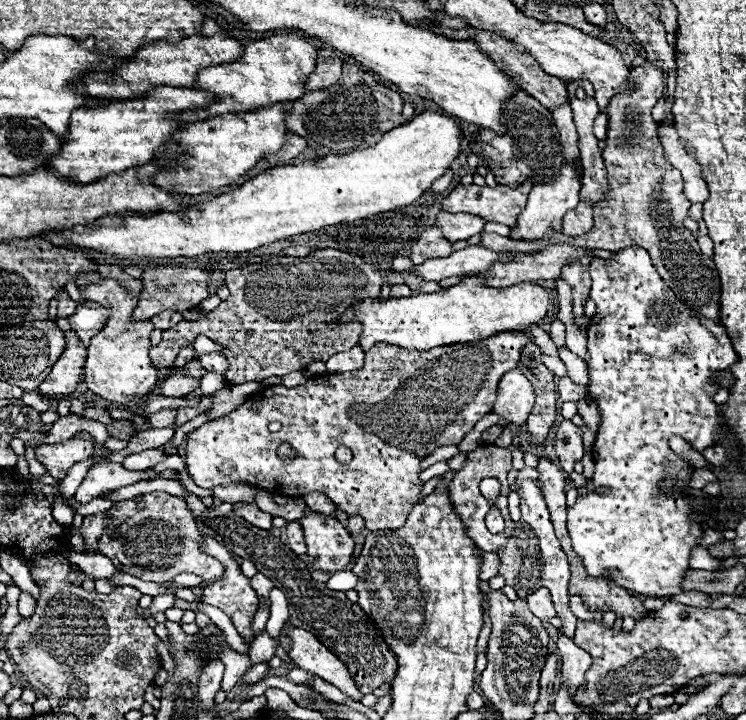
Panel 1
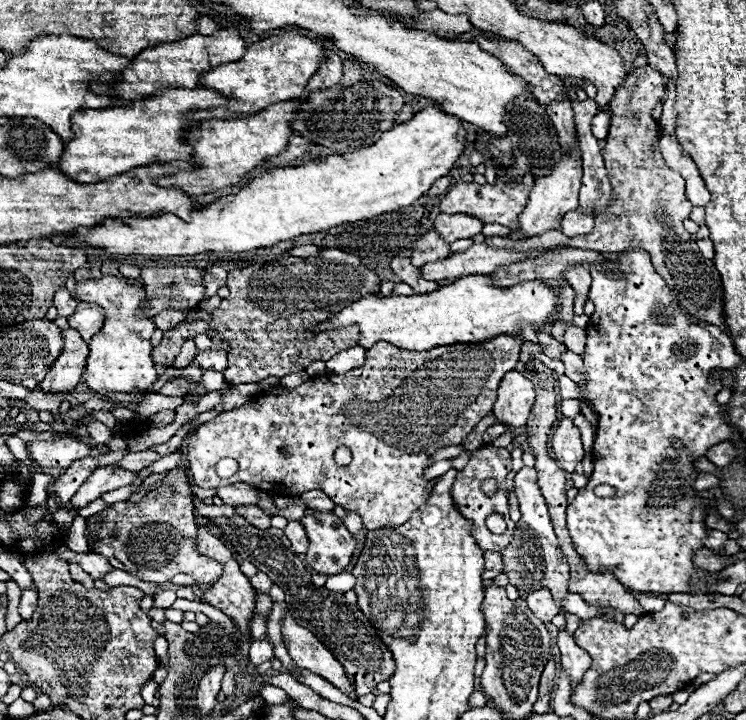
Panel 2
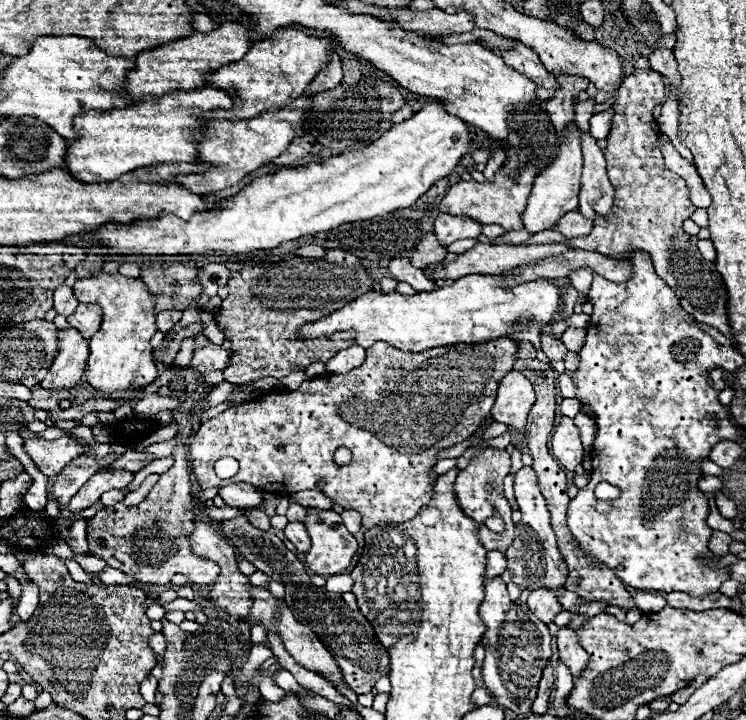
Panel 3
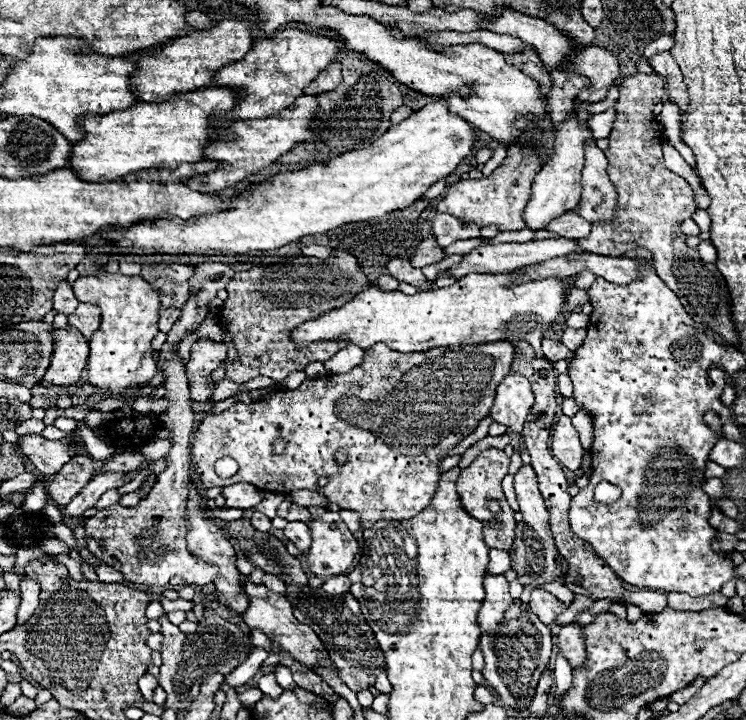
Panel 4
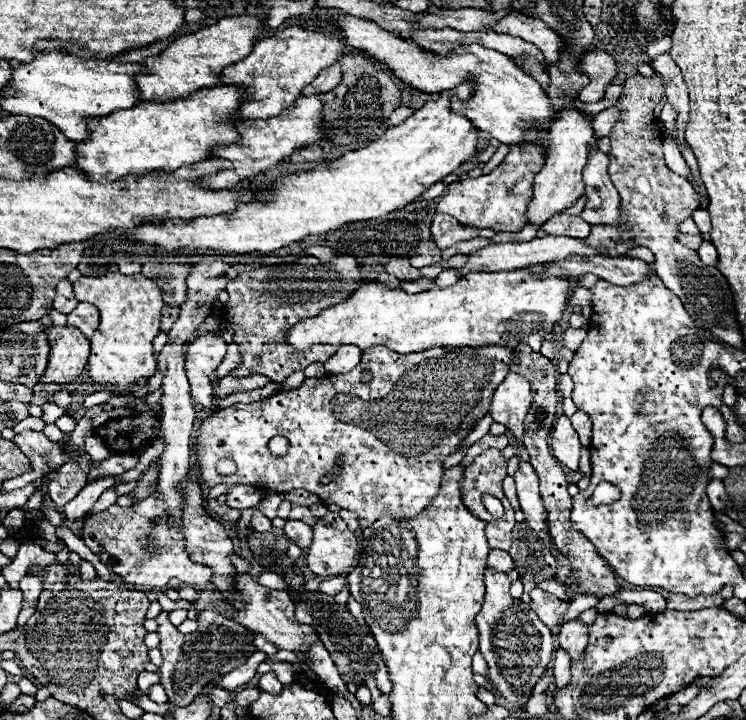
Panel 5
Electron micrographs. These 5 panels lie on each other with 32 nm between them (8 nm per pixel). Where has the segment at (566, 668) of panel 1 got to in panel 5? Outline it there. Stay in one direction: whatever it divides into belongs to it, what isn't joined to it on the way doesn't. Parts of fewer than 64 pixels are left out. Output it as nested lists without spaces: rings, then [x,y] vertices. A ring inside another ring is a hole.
[[[574,618],[570,622],[562,624],[560,636],[558,636],[560,648],[564,648],[572,660],[580,660],[584,656],[584,648],[588,644],[588,624]]]

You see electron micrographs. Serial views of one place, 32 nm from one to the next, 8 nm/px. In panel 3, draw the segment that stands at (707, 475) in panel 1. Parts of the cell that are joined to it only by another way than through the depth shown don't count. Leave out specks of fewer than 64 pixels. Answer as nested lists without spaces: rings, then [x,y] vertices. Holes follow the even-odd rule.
[[[702,476],[702,478],[698,480],[698,488],[700,488],[702,492],[708,492],[708,494],[718,494],[718,492],[722,490],[722,482],[720,482],[720,478],[716,478],[716,476]]]

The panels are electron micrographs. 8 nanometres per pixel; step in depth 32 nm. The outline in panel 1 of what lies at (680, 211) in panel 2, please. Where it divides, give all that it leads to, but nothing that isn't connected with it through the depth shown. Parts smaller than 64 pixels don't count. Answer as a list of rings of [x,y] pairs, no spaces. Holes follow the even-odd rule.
[[[646,62],[644,66],[632,68],[628,80],[636,88],[616,94],[604,110],[608,114],[608,136],[602,158],[608,172],[610,192],[606,206],[594,208],[594,228],[580,238],[554,232],[543,239],[532,241],[513,240],[495,233],[482,232],[480,245],[496,251],[523,253],[542,250],[547,245],[559,243],[608,252],[640,246],[650,252],[654,268],[674,290],[678,300],[686,304],[686,308],[690,308],[696,316],[722,324],[718,270],[714,268],[712,258],[700,252],[696,238],[682,224],[692,202],[684,196],[684,182],[680,178],[680,172],[674,170],[662,154],[658,122],[654,122],[650,114],[656,102],[664,96],[664,74],[658,66]]]

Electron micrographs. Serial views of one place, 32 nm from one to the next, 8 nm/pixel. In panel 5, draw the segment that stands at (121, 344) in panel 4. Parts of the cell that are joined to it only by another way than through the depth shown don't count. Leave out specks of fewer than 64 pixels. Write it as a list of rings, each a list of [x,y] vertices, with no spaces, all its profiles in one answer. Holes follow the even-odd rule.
[[[108,272],[100,278],[80,276],[74,282],[74,294],[80,302],[90,302],[100,308],[100,326],[90,338],[90,360],[88,374],[94,384],[106,386],[130,386],[140,378],[156,374],[156,356],[152,340],[160,332],[162,310],[166,308],[164,292],[156,280],[148,280],[142,274],[120,274]]]

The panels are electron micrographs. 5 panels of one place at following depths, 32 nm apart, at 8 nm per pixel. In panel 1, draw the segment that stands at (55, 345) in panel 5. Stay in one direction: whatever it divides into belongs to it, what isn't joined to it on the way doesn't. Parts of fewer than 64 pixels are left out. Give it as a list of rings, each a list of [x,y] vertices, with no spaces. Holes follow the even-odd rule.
[[[68,330],[64,332],[64,336],[66,336],[66,348],[60,360],[56,360],[56,364],[52,366],[52,372],[46,376],[44,384],[40,384],[40,392],[44,396],[60,398],[72,394],[80,382],[88,348],[80,344],[76,332]]]

